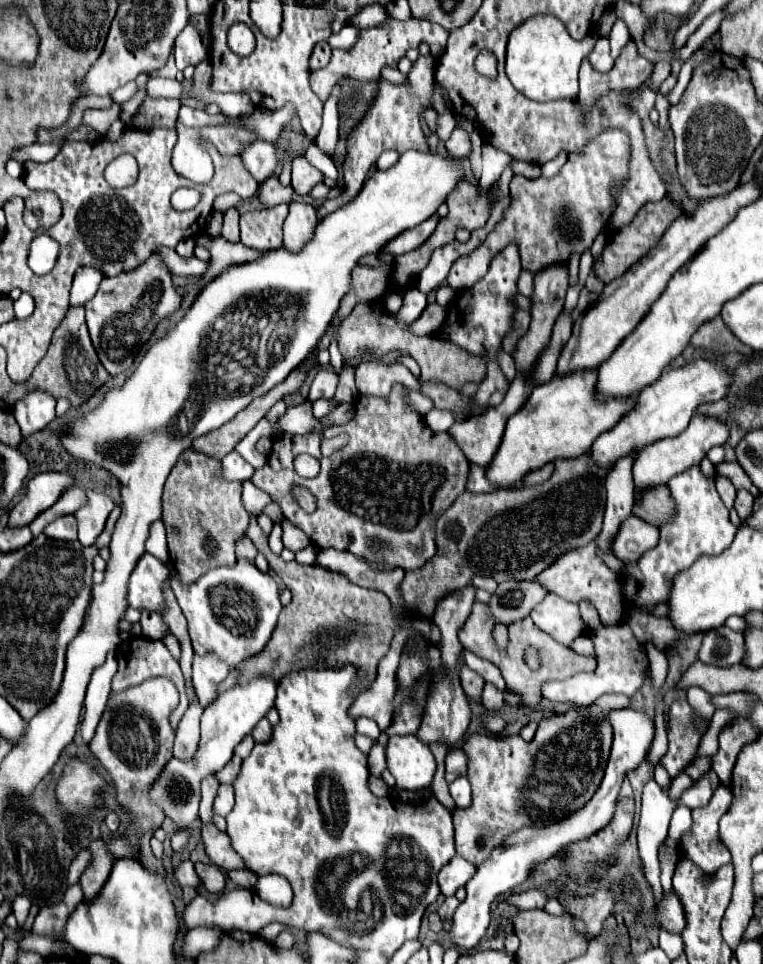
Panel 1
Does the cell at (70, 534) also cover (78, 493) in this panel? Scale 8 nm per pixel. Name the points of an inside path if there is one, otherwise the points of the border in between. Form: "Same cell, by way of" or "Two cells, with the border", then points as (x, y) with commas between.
Two cells, with the border (43, 533), (43, 531), (46, 529), (46, 526), (49, 523), (52, 523), (54, 520), (56, 520), (56, 518), (60, 518), (60, 516), (74, 514)

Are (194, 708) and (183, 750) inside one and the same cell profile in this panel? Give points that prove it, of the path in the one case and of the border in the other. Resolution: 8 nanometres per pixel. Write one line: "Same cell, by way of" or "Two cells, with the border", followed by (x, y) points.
Same cell, by way of (178, 746)

